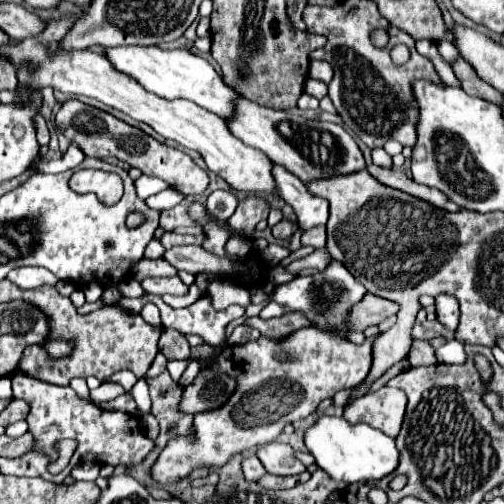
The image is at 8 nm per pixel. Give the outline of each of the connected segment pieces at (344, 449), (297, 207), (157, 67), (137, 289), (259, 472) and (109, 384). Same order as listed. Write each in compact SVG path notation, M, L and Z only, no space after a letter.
M320 415L318 421L306 431L304 443L308 451L314 455L318 467L322 467L332 481L344 485L358 481L378 481L390 475L400 463L400 453L392 437L364 423L350 425L344 417Z
M274 165L272 173L278 185L278 193L288 205L292 205L300 229L312 229L312 225L326 225L328 221L326 199L308 193L306 185L298 177L292 177L292 173L288 173L280 165Z
M124 45L124 47L112 47L106 51L110 63L134 77L136 81L142 83L144 89L148 89L150 93L156 93L160 97L166 97L166 99L188 99L212 113L216 113L218 117L226 119L232 117L232 109L236 109L236 101L242 97L236 93L236 89L230 89L230 85L224 83L224 79L214 71L214 67L190 53L188 49L160 49L160 47L130 47L130 45Z
M134 277L122 281L122 283L120 283L120 291L122 291L124 297L142 297L142 293L144 293L142 285L140 285Z
M248 457L248 459L244 459L242 469L244 469L244 477L246 477L248 481L254 481L254 483L256 483L260 477L266 475L266 469L260 465L260 459L258 459L258 457Z
M104 381L98 389L90 391L90 399L96 401L96 403L102 403L102 401L112 401L112 399L116 399L122 393L124 393L122 385L114 383L114 381Z

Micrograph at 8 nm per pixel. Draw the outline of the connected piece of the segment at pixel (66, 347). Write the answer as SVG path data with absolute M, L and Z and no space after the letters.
M50 341L50 343L46 345L46 349L48 349L48 353L50 353L52 357L64 357L64 355L70 353L72 345L66 343L66 341Z

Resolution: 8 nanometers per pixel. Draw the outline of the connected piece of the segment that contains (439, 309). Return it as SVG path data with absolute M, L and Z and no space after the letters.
M438 295L436 297L436 319L450 331L456 329L458 325L458 315L460 315L460 309L458 309L458 301L450 295Z

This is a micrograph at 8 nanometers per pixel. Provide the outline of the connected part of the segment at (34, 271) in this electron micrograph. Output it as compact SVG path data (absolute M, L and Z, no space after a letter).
M28 267L28 269L16 269L12 271L12 283L20 289L38 289L44 285L56 285L58 279L42 267Z

